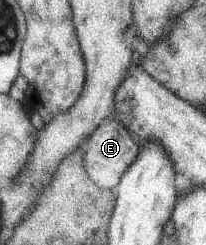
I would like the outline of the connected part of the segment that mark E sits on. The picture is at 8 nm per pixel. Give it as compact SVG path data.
M110 118L109 121L99 123L98 128L84 142L82 168L98 188L114 191L122 174L136 160L139 147L140 143L136 137L115 118Z

